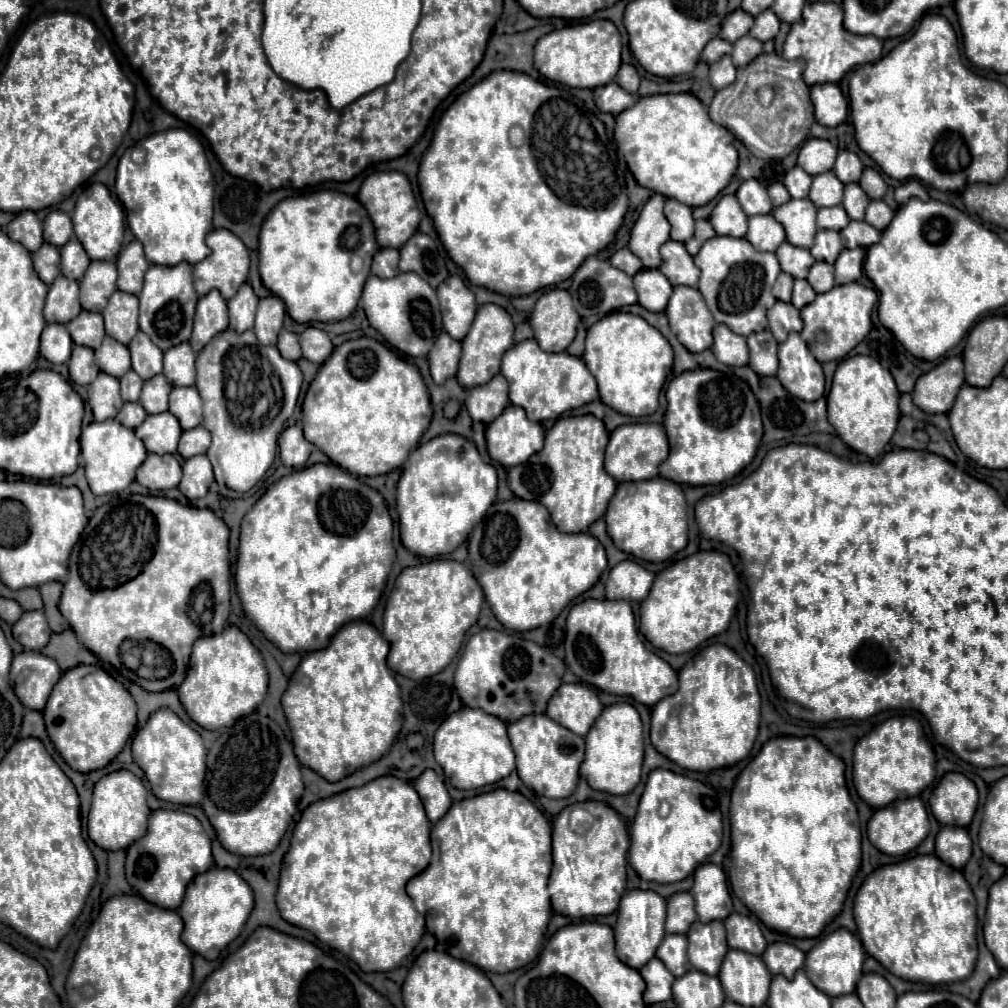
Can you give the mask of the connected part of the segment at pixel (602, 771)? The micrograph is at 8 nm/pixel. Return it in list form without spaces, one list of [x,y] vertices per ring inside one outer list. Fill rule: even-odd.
[[[616,703],[602,711],[594,727],[586,735],[586,759],[580,767],[580,775],[594,791],[610,795],[626,795],[638,783],[642,775],[644,759],[643,724],[638,711],[630,703]]]

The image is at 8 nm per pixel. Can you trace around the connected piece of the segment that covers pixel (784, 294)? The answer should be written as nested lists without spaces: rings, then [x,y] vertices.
[[[780,273],[776,283],[774,283],[774,297],[778,301],[784,301],[784,303],[790,303],[790,297],[792,297],[792,283],[794,279],[786,273]]]

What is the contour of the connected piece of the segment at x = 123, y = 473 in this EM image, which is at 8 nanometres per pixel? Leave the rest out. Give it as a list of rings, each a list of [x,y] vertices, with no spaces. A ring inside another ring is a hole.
[[[108,419],[102,423],[94,421],[86,425],[80,435],[80,447],[82,447],[86,479],[94,495],[124,491],[136,479],[136,469],[144,463],[148,455],[144,443],[134,435],[134,431],[122,427],[116,419]]]

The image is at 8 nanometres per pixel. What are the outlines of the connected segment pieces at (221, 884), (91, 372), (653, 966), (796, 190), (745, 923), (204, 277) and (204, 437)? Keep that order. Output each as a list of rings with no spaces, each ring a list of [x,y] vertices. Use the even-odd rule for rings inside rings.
[[[212,867],[210,871],[198,875],[186,889],[184,901],[178,909],[184,921],[182,941],[194,953],[202,955],[208,961],[214,961],[240,935],[252,907],[254,907],[254,895],[248,883],[244,883],[244,879],[240,879],[232,869]]]
[[[74,345],[72,359],[70,359],[70,379],[78,385],[88,385],[96,379],[98,373],[100,371],[94,363],[94,351],[90,351],[88,347]]]
[[[656,957],[650,959],[650,963],[646,963],[646,967],[642,967],[640,975],[646,981],[646,991],[644,991],[646,1005],[672,999],[674,975],[664,967],[664,963],[660,959],[656,959]]]
[[[796,165],[786,173],[784,185],[786,185],[788,193],[794,199],[802,199],[802,197],[808,197],[808,191],[810,191],[810,185],[812,185],[812,177],[806,171],[802,171],[802,167]]]
[[[732,913],[724,923],[726,923],[726,933],[728,933],[728,943],[732,949],[740,949],[752,955],[764,953],[768,943],[760,931],[760,925],[752,917]]]
[[[214,229],[206,235],[206,245],[210,247],[210,255],[194,265],[194,287],[198,295],[206,295],[210,289],[218,289],[224,299],[232,299],[242,283],[246,283],[248,269],[250,269],[250,257],[244,243],[228,229]]]
[[[194,427],[194,429],[182,433],[180,445],[178,445],[178,453],[184,459],[190,459],[194,455],[206,453],[208,447],[210,447],[210,433],[204,427]]]

